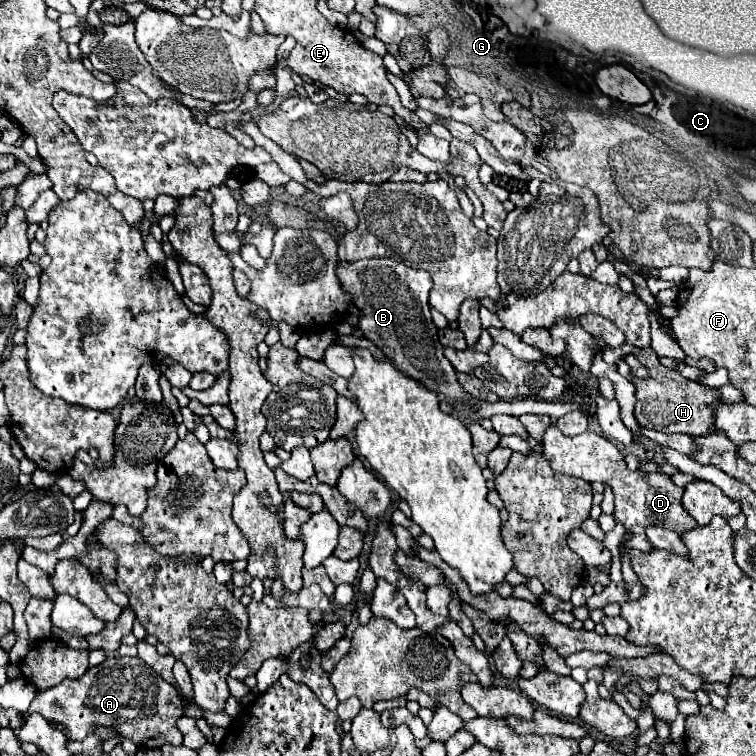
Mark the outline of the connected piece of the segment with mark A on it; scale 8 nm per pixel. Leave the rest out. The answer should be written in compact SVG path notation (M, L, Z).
M108 656L100 666L88 668L84 676L38 692L24 718L32 712L40 712L50 722L64 724L68 728L68 740L84 740L92 734L92 728L106 726L116 728L122 738L132 740L138 748L158 750L164 744L182 744L176 720L184 714L184 702L174 686L140 658Z

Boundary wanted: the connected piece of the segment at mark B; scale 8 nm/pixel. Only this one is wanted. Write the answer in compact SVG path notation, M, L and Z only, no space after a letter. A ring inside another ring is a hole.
M368 258L346 264L338 262L336 276L342 290L352 294L352 302L360 310L358 326L364 338L372 340L402 374L422 382L428 390L442 394L450 402L474 402L458 384L456 370L448 364L444 348L438 342L438 328L430 318L428 304L432 278L426 270L414 270L402 262L396 264L392 258Z

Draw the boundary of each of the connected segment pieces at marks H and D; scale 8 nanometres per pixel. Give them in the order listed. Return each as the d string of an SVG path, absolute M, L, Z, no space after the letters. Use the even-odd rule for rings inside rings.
M624 343L618 348L602 350L602 358L608 364L616 364L620 358L623 359L630 353L638 358L638 362L650 374L646 379L639 379L635 376L631 378L636 389L634 416L640 426L658 430L658 432L666 432L666 434L690 434L690 436L702 436L704 432L714 432L710 404L718 402L718 394L712 388L700 386L694 380L688 380L688 378L676 374L676 370L662 366L652 348L638 350L635 346Z
M550 424L550 428L546 430L546 434L542 438L542 448L544 448L542 454L544 454L544 458L548 458L554 472L576 476L576 478L582 478L586 482L602 482L602 484L608 484L612 488L614 506L616 506L614 520L624 524L626 532L630 532L630 540L626 542L626 550L622 556L624 582L635 584L638 581L638 576L630 564L630 550L632 548L636 548L640 552L654 550L650 540L646 540L646 528L648 526L664 526L664 528L674 530L678 536L682 536L684 532L698 526L696 520L682 506L684 488L676 486L670 480L670 476L660 474L660 472L650 474L644 470L634 470L634 472L628 470L622 452L608 438L602 438L596 432L584 432L584 434L570 438L570 436L564 436L556 428L556 424Z

